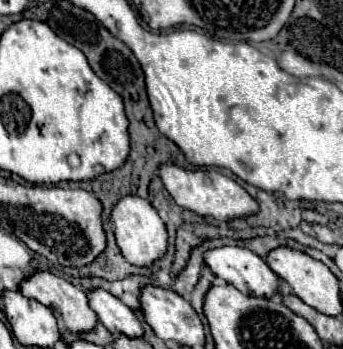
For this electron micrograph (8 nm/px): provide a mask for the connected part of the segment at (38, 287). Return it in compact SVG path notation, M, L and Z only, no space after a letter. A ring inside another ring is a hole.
M33 271L29 277L25 277L19 285L19 291L25 295L25 297L31 297L31 299L37 299L39 303L43 303L45 307L49 307L59 323L61 329L69 329L71 333L83 333L83 331L91 331L93 325L97 323L97 315L95 311L87 305L87 295L83 289L75 287L73 283L65 281L63 277L59 275L53 275L51 271Z

